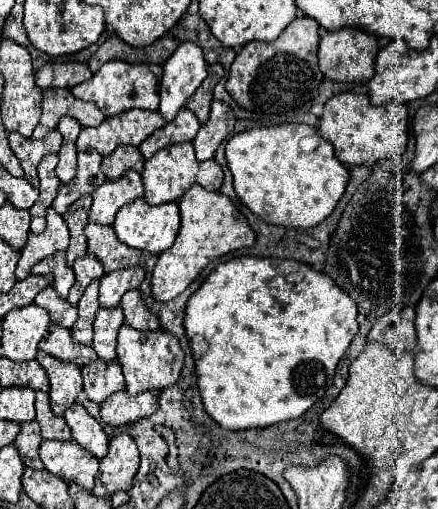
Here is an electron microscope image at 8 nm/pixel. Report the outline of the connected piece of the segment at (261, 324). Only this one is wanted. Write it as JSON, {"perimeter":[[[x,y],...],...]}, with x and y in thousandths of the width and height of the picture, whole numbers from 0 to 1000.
{"perimeter":[[[534,505],[502,517],[429,587],[420,646],[475,815],[525,847],[603,843],[685,819],[758,756],[767,717],[817,650],[813,595],[763,552],[667,509]]]}

